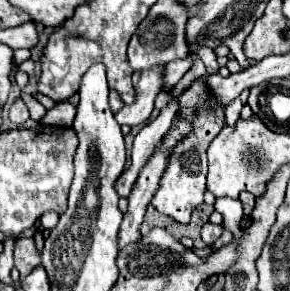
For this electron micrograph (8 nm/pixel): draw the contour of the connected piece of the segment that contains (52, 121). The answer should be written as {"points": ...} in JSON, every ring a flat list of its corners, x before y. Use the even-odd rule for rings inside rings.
{"points":[[64,101,56,104,52,109,48,110,41,119,43,125,55,127,71,127,76,115,76,107,70,102]]}

